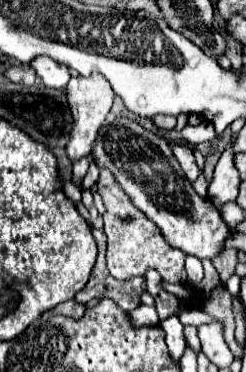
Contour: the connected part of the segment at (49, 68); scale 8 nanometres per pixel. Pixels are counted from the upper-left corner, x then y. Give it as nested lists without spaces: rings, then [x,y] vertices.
[[[36,57],[36,59],[32,59],[32,67],[36,69],[38,77],[42,79],[42,83],[44,83],[46,87],[64,89],[66,83],[70,81],[68,67],[56,63],[56,61],[52,61],[50,57]]]

